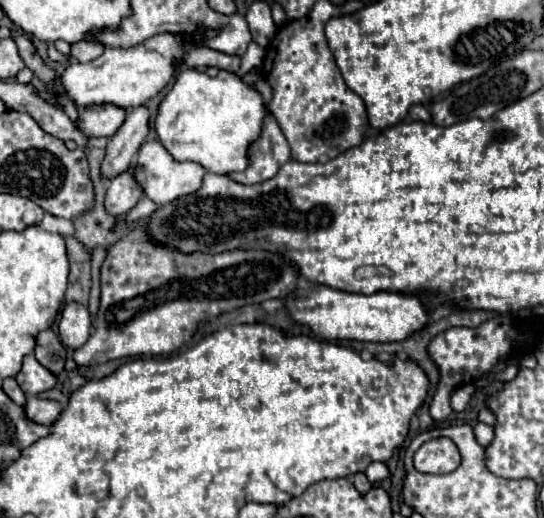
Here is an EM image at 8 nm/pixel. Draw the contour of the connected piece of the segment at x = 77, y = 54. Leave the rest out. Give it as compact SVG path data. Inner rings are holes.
M80 41L80 43L74 43L74 45L72 45L70 57L72 57L74 61L92 61L92 59L100 57L102 51L104 51L104 45L88 43L88 41Z

